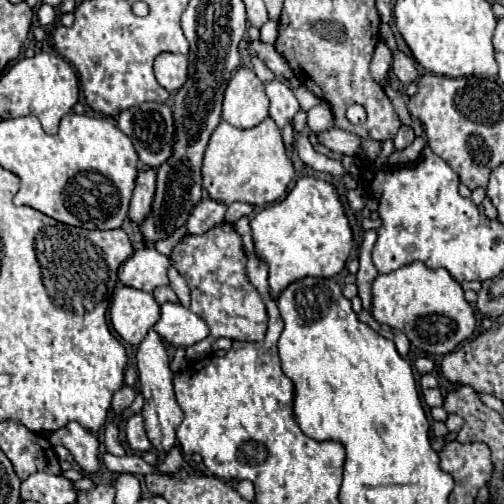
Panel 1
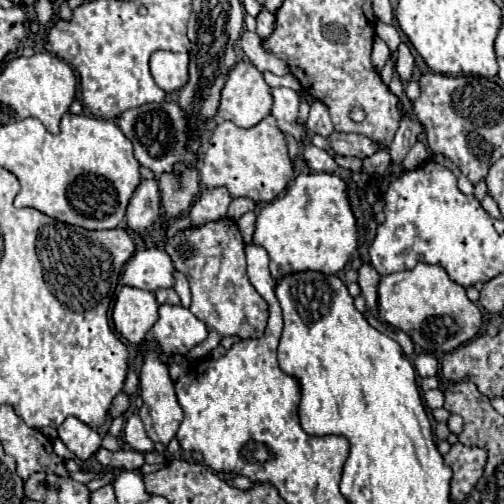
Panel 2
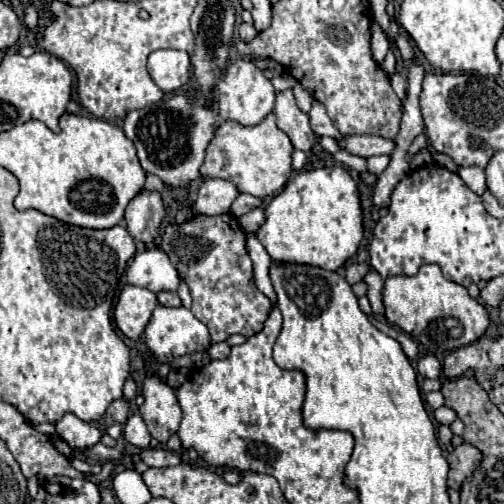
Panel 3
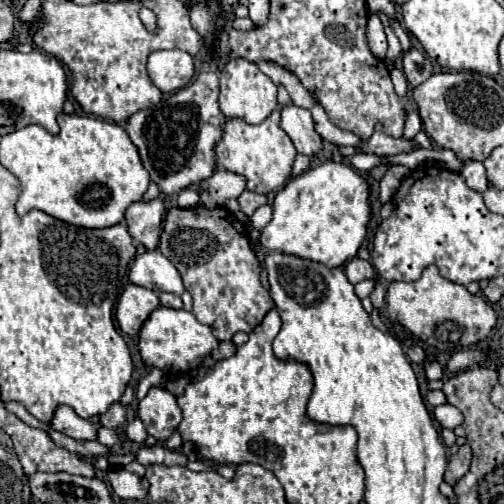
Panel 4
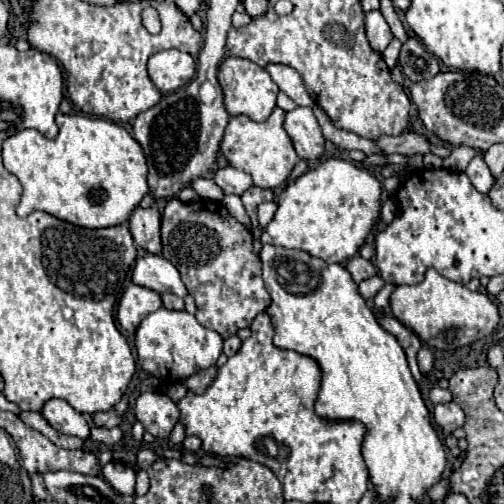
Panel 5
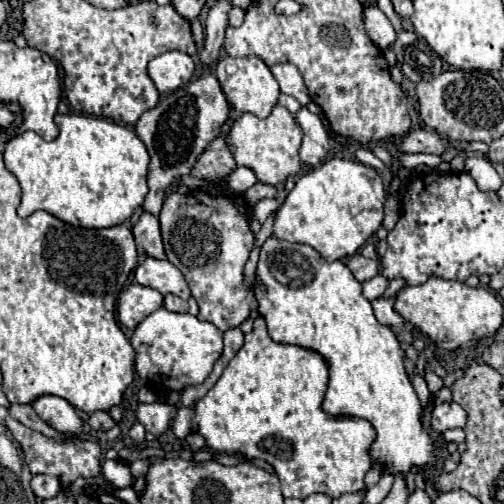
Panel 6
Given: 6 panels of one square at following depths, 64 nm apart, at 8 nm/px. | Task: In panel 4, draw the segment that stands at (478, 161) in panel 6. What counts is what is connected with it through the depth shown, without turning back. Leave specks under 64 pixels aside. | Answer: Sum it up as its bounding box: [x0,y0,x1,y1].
[462,160,488,192]

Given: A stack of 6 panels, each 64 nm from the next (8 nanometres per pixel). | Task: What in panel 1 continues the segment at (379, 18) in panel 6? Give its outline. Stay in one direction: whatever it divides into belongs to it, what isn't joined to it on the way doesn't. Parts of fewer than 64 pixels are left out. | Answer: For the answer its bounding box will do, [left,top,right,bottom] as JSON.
[370,40,392,86]

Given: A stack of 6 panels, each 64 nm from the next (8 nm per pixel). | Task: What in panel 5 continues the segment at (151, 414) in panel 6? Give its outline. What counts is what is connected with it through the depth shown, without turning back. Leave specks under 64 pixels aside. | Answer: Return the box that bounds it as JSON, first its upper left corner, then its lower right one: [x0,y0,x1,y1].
[136,392,180,438]

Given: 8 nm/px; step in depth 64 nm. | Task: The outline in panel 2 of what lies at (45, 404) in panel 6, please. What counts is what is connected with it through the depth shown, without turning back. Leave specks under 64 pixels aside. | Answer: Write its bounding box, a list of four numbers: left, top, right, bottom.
[58,416,100,460]

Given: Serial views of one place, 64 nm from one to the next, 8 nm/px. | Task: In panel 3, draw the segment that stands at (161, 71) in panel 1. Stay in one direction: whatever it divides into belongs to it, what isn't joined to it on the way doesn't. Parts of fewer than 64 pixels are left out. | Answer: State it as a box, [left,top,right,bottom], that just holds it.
[148,50,190,92]

